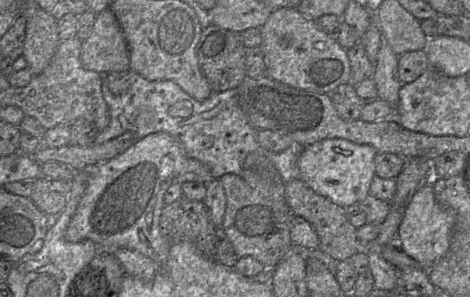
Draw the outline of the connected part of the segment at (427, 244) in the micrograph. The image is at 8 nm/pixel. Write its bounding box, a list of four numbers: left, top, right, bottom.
[397,181,454,274]

